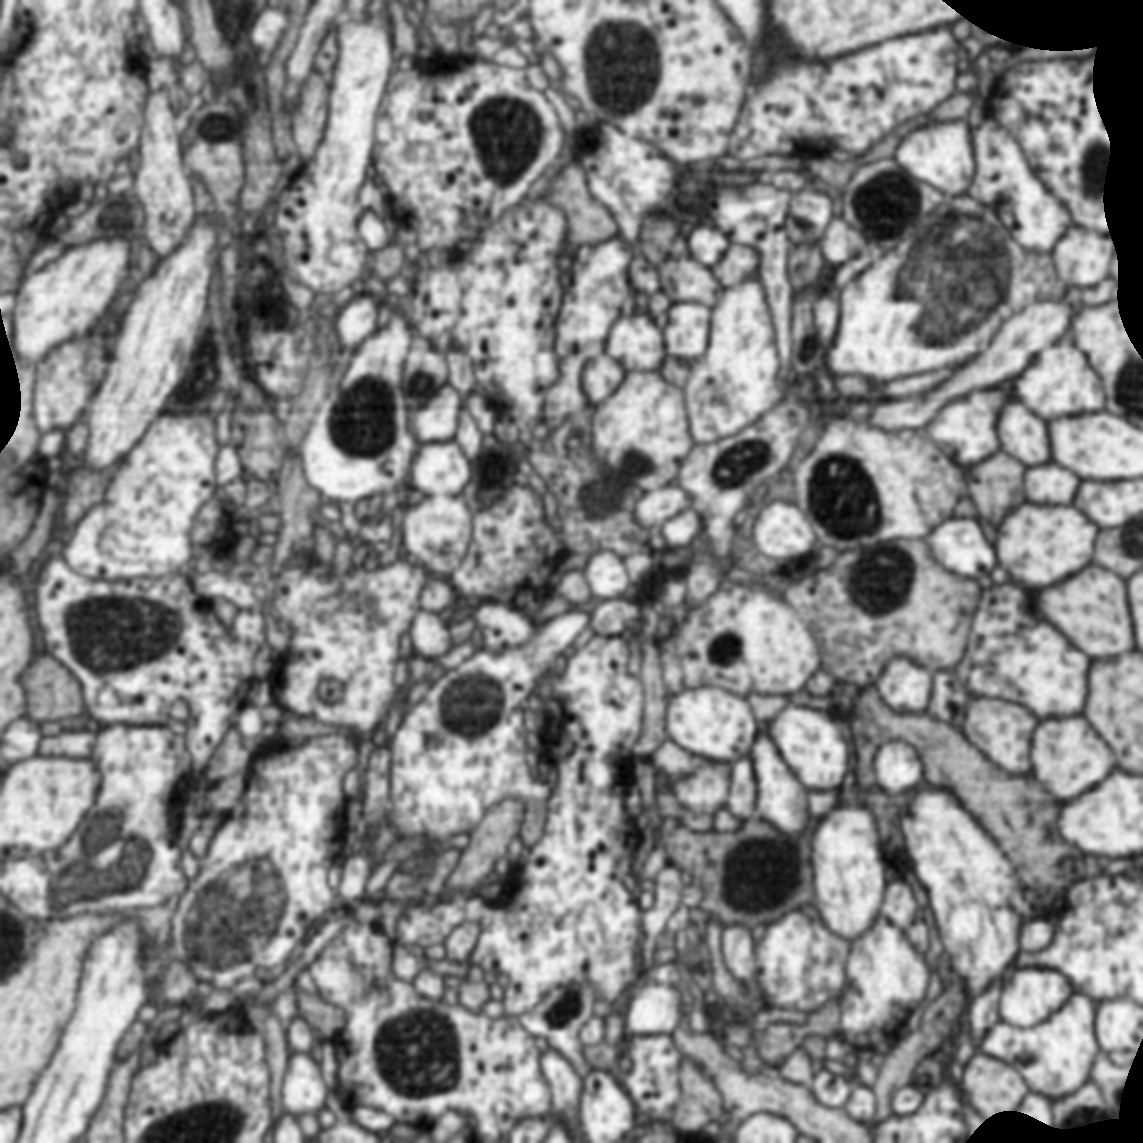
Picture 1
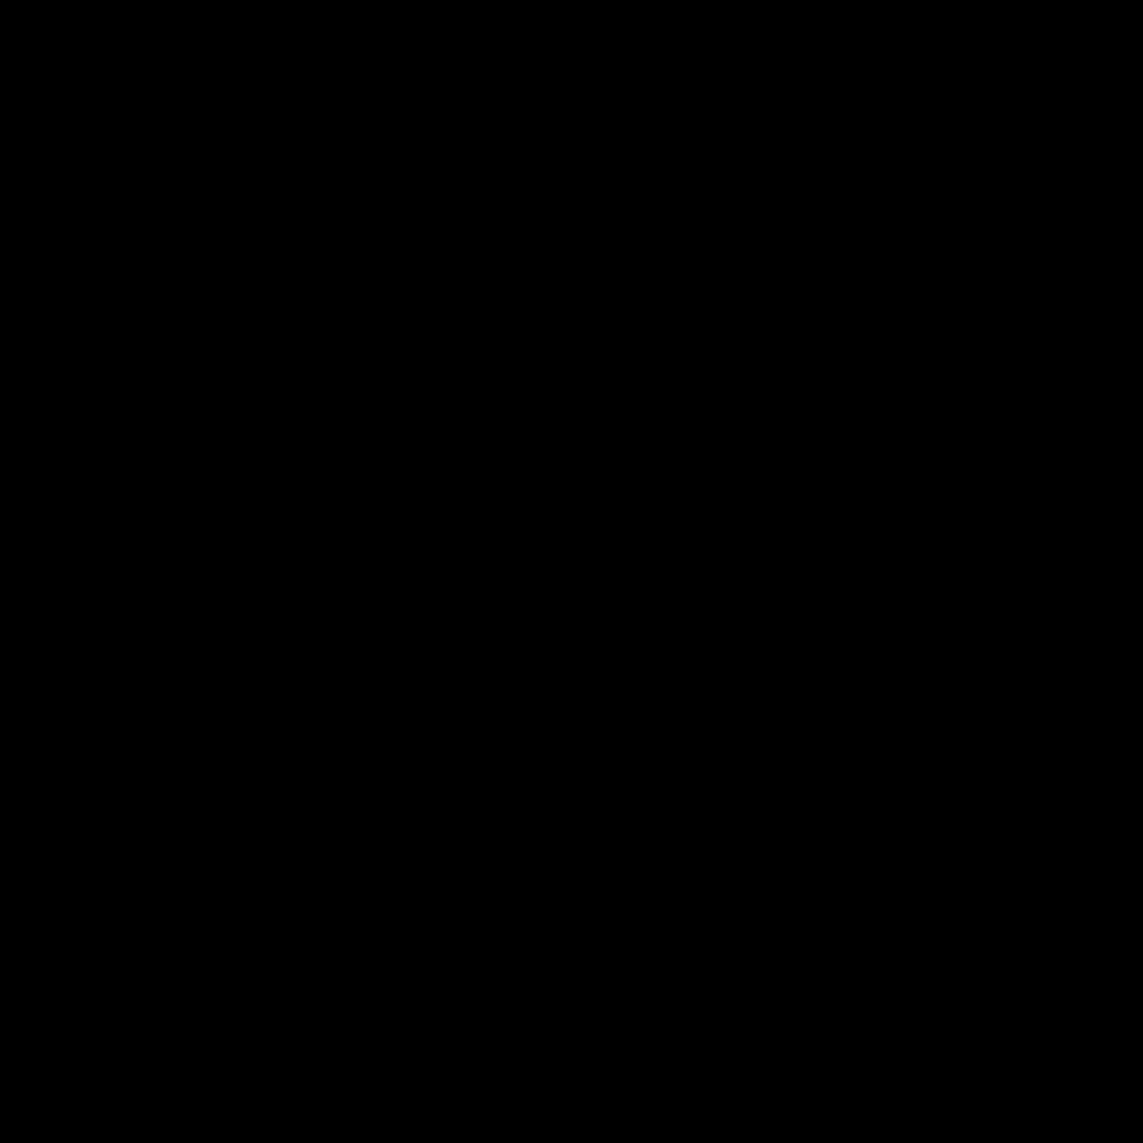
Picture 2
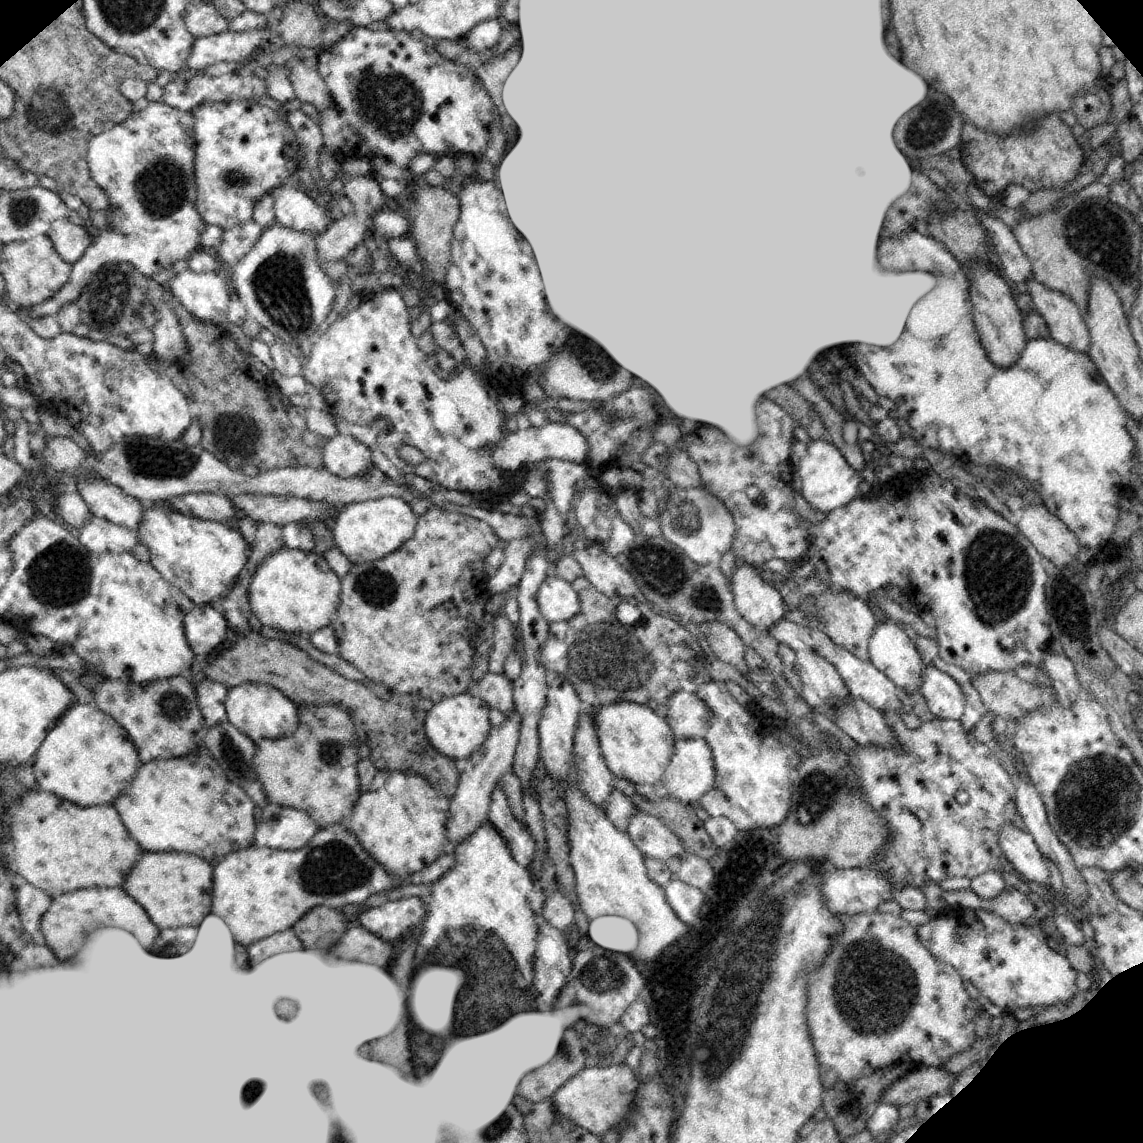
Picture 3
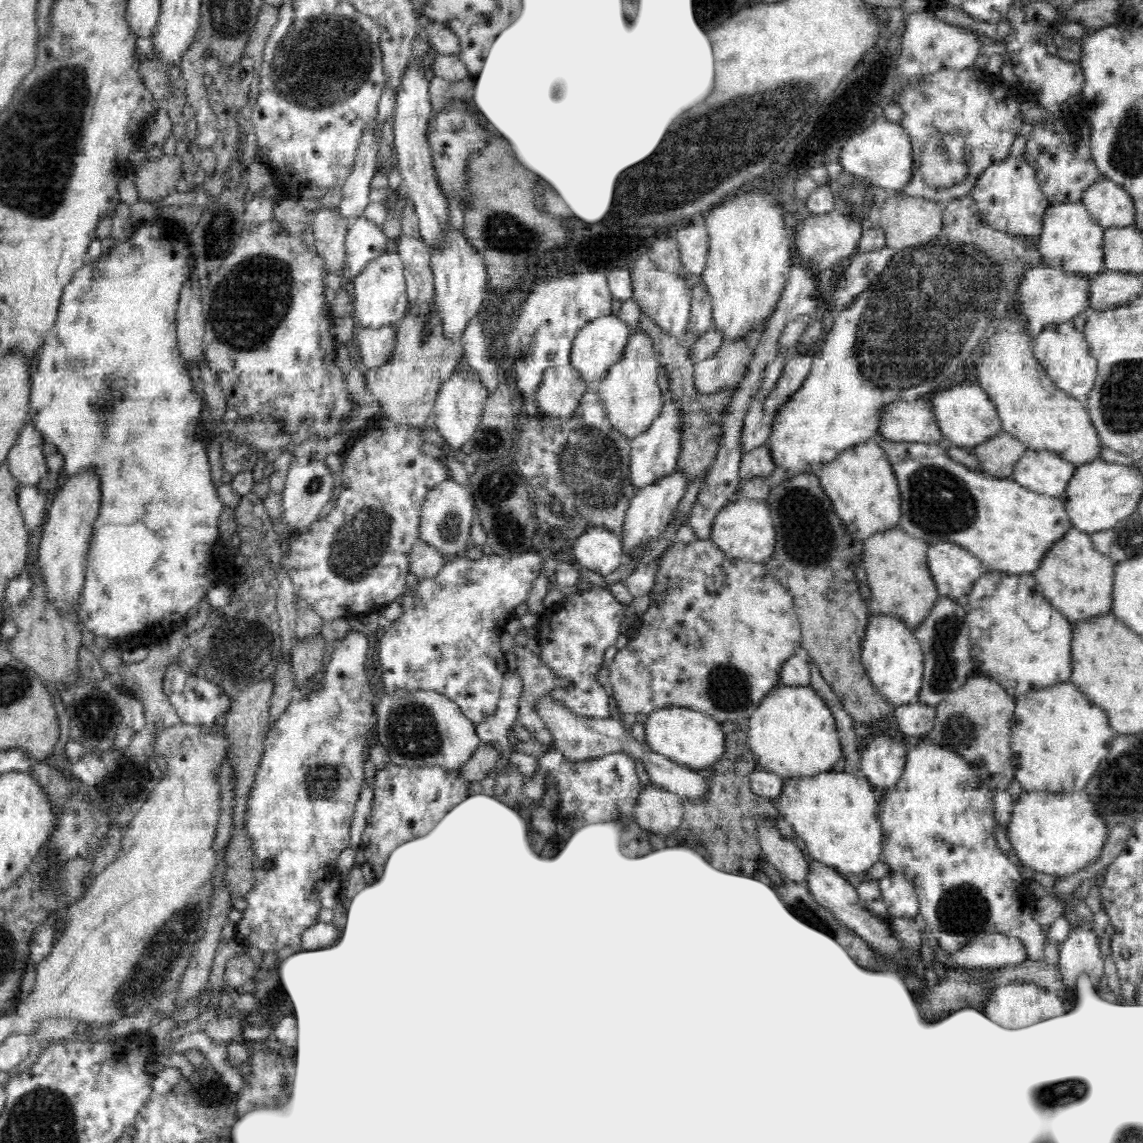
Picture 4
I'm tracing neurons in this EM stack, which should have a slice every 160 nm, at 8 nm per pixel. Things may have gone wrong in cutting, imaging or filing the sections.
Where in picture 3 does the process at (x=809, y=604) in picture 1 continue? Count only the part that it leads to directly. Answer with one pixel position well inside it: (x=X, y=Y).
(x=311, y=769)

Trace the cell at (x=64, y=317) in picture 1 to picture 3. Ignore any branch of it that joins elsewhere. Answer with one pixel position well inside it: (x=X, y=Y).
(x=1117, y=365)

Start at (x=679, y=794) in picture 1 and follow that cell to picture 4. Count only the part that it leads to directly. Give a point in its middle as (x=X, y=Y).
(x=659, y=812)

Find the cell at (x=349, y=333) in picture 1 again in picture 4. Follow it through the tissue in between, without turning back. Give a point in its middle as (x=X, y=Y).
(x=381, y=298)

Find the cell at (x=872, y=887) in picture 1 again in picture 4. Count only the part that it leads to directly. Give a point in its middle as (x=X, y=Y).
(x=838, y=814)

